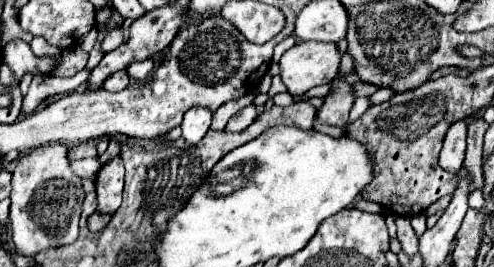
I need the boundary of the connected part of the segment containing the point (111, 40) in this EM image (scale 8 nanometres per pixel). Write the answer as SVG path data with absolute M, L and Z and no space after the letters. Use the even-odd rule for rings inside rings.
M114 29L114 31L110 31L110 33L104 37L104 41L100 43L100 51L102 51L104 55L110 53L110 51L114 51L114 49L118 49L118 47L124 43L122 31L124 31L124 29Z

